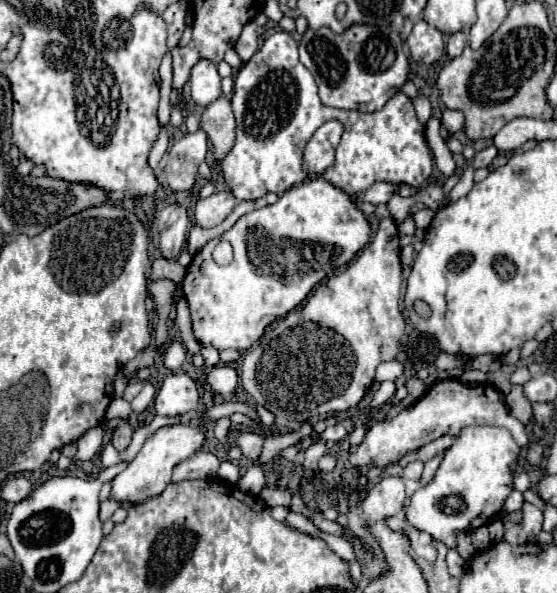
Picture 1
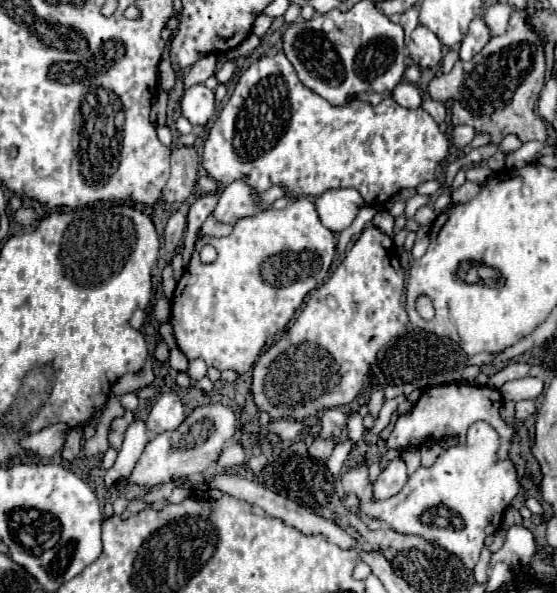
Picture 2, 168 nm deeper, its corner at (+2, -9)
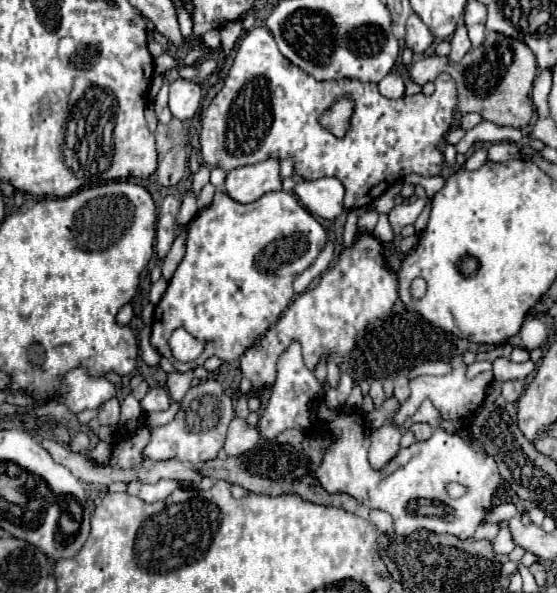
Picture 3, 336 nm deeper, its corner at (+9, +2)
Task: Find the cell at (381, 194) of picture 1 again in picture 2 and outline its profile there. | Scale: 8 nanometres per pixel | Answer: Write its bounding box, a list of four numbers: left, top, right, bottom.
[315,188,365,232]

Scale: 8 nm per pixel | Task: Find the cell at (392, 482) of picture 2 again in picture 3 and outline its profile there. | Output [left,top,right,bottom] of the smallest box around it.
[370,423,401,469]

